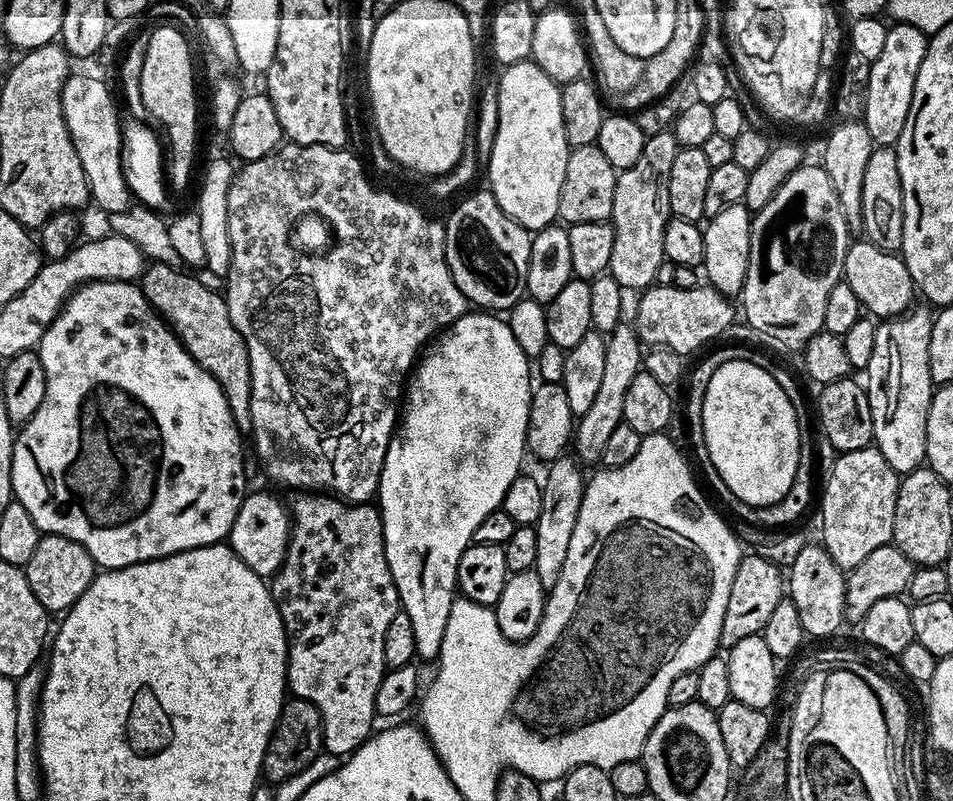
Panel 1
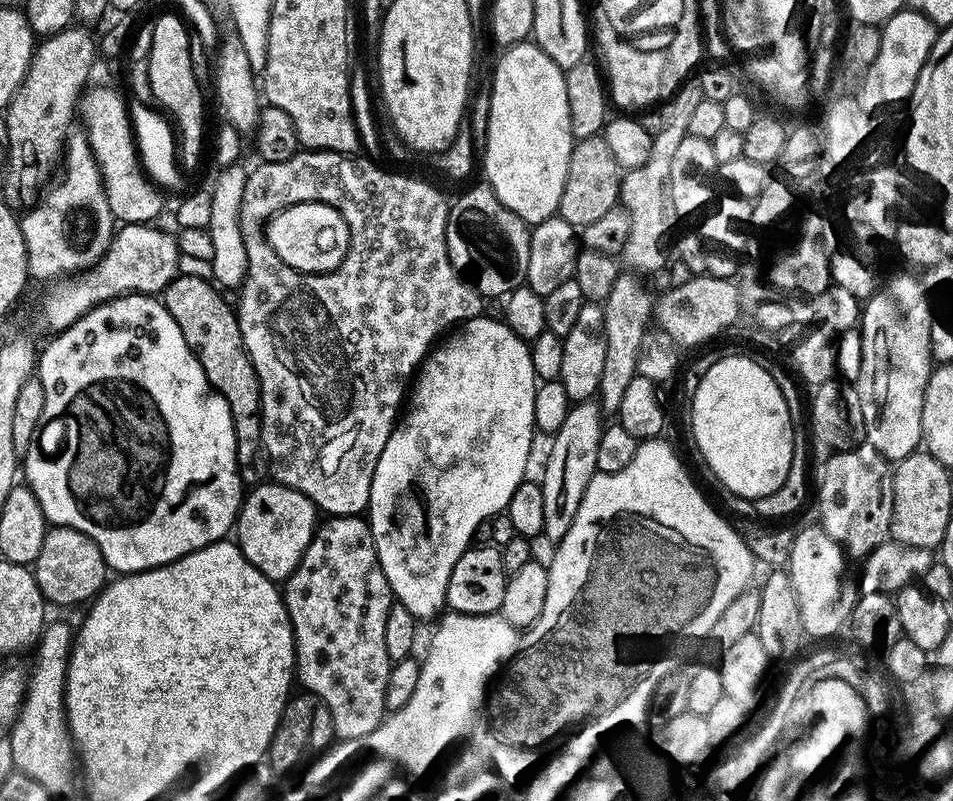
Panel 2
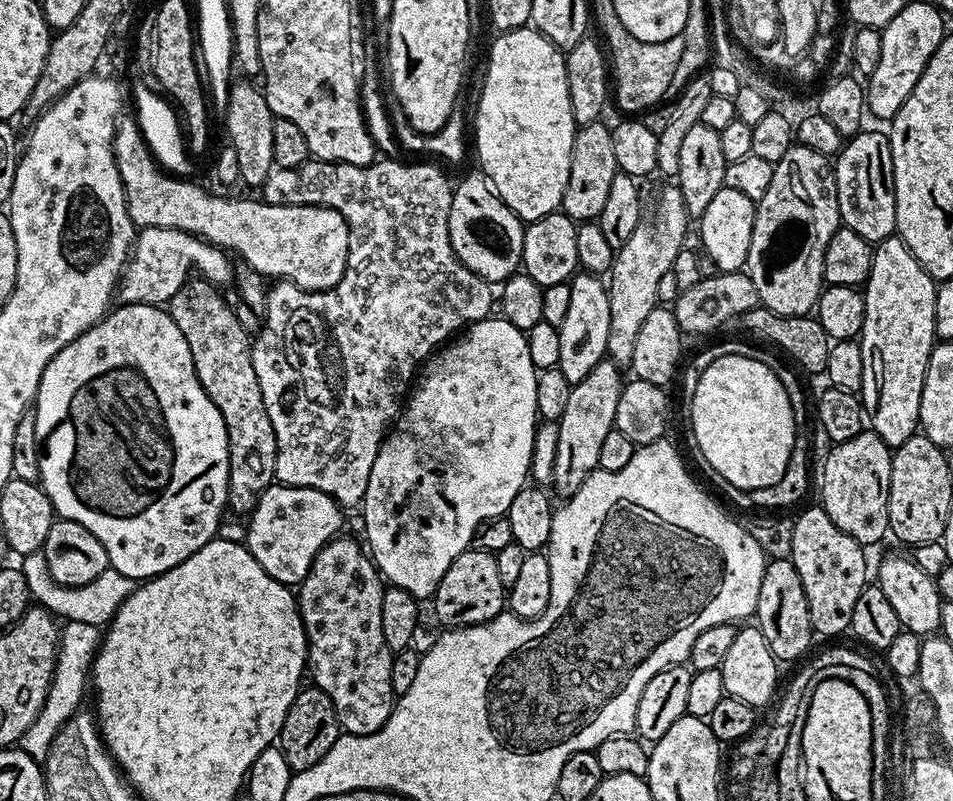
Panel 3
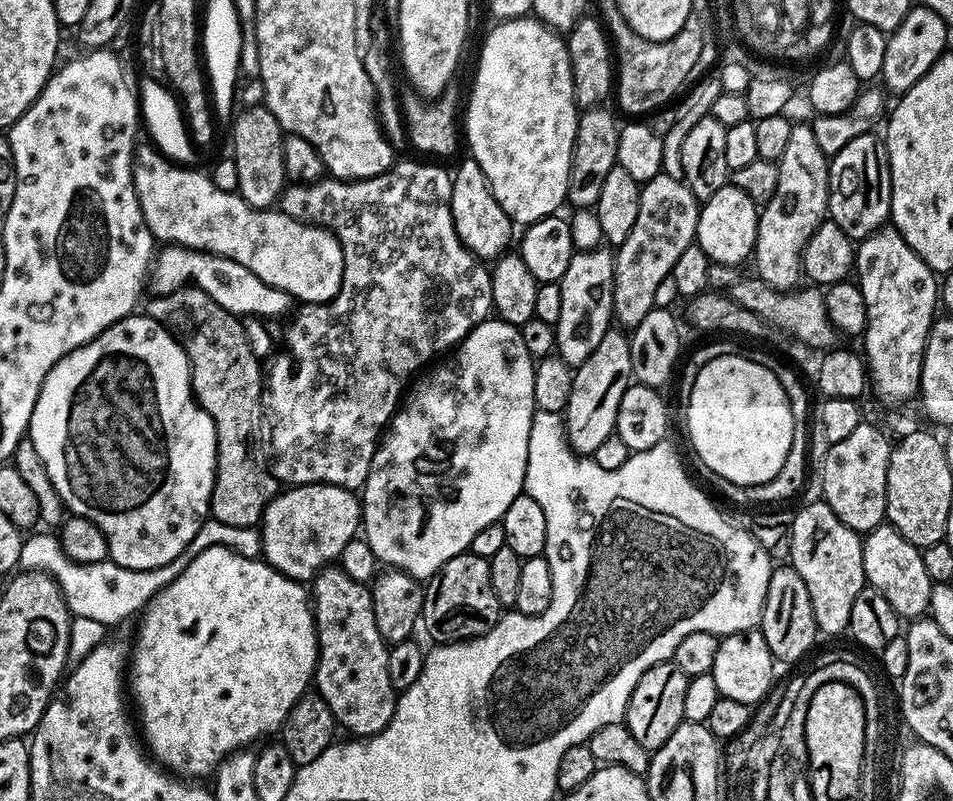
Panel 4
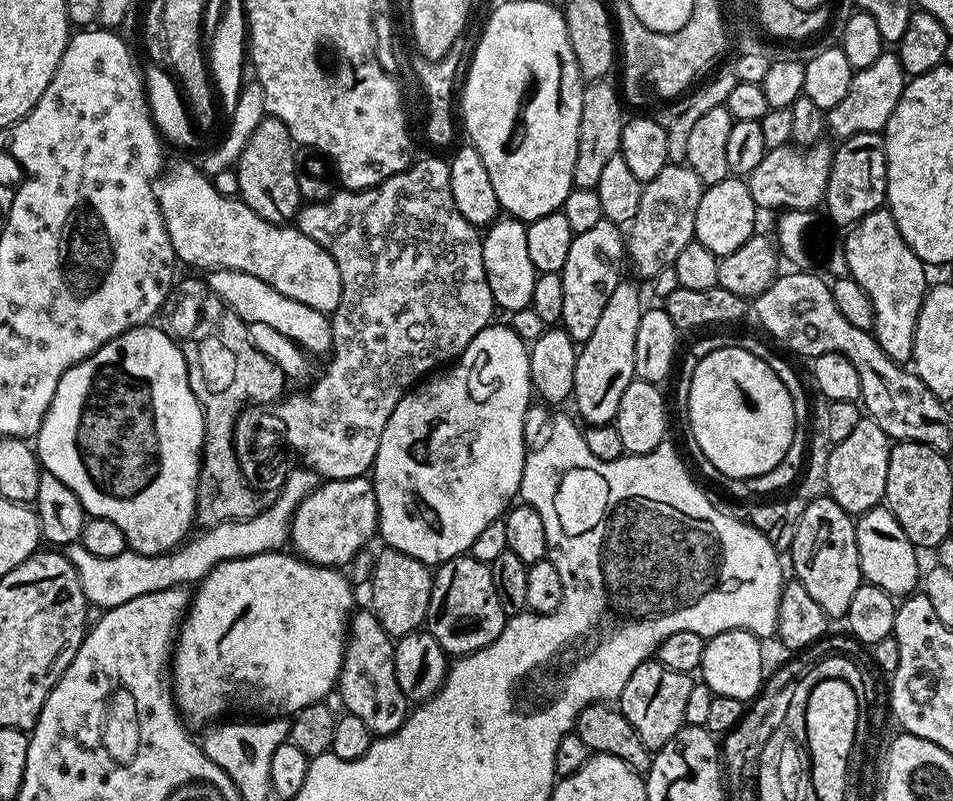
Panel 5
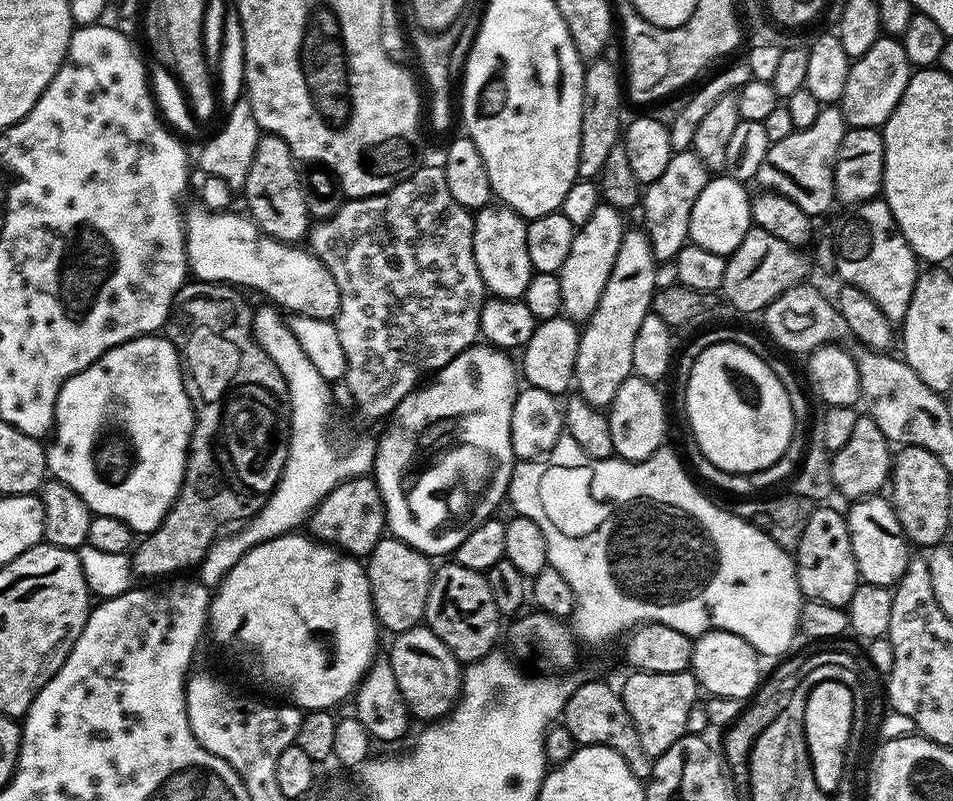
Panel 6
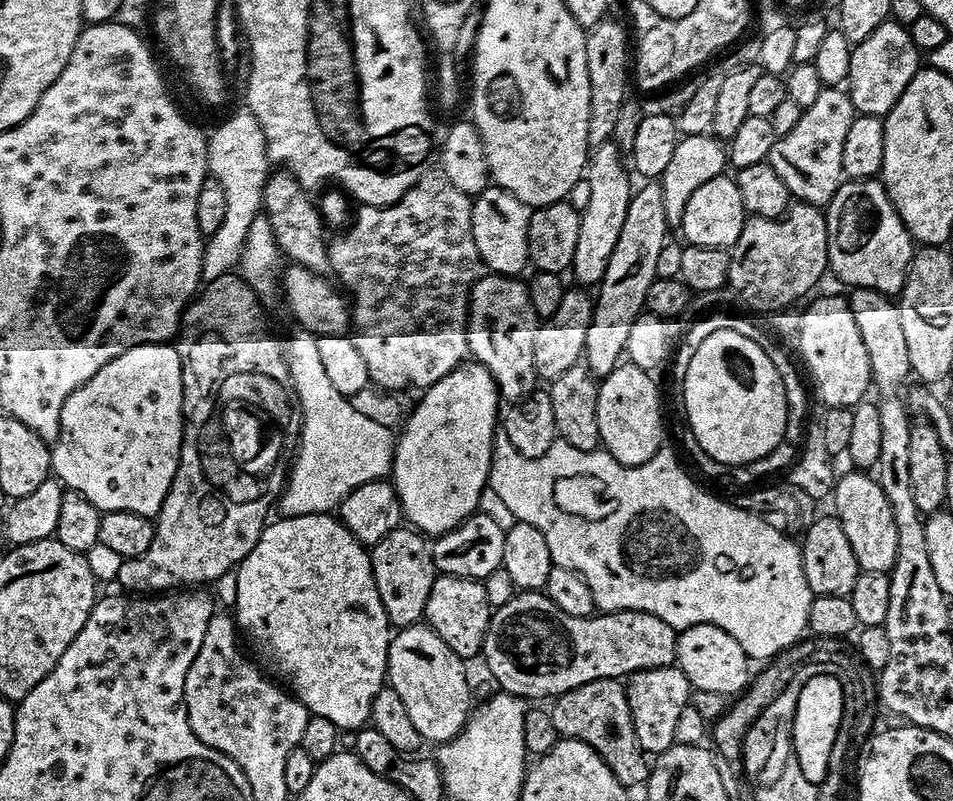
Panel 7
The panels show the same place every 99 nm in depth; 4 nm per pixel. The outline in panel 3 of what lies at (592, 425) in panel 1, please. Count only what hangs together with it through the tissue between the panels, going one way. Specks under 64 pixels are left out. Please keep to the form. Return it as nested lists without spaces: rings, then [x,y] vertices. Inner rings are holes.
[[[669,182],[657,194],[652,213],[649,216],[647,213],[638,222],[638,230],[630,234],[630,242],[615,249],[610,275],[606,280],[610,298],[610,338],[606,338],[606,356],[621,370],[627,369],[634,358],[638,329],[646,323],[650,310],[658,307],[658,281],[671,272],[674,258],[678,258],[681,248],[685,247],[684,235],[688,232],[688,223],[690,217],[682,202],[680,189]]]

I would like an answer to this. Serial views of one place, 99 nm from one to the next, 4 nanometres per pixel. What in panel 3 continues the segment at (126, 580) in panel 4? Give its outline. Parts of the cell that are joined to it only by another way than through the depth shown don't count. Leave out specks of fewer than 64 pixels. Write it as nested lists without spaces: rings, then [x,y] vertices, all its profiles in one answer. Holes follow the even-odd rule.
[[[43,551],[31,552],[28,556],[23,557],[19,569],[26,578],[29,597],[39,607],[44,608],[64,622],[73,620],[97,626],[107,625],[113,614],[122,606],[122,602],[126,602],[126,598],[134,587],[133,580],[126,578],[126,574],[118,574],[118,570],[114,570],[110,566],[102,574],[98,574],[98,578],[94,578],[92,582],[86,582],[86,586],[78,586],[77,588],[62,586],[58,582],[54,582],[54,578],[46,566]]]

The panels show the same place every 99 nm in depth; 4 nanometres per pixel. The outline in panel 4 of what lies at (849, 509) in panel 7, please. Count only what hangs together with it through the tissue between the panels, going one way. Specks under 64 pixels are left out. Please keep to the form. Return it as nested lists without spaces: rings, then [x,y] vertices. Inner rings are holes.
[[[885,522],[863,537],[864,578],[871,587],[880,591],[882,598],[890,602],[897,616],[911,622],[923,617],[930,606],[930,594],[934,581],[926,570],[921,549],[914,547],[898,530]]]

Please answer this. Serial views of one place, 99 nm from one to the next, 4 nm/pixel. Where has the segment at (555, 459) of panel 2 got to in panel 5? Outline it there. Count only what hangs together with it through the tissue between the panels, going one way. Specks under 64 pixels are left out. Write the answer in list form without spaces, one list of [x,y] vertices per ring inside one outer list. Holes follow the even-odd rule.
[[[627,282],[617,284],[614,294],[610,294],[610,302],[606,302],[606,307],[602,309],[594,334],[579,345],[571,403],[576,404],[575,415],[585,425],[612,424],[618,414],[622,394],[626,394],[626,386],[636,379],[634,338],[638,338],[641,311],[639,290]]]

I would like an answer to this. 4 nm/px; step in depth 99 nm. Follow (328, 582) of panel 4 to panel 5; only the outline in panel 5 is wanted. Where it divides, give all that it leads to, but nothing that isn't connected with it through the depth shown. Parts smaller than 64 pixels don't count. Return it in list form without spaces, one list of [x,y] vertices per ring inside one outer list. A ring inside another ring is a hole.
[[[371,610],[353,611],[348,621],[348,630],[344,641],[344,661],[340,667],[338,693],[340,692],[340,700],[344,703],[343,711],[354,715],[355,718],[360,718],[370,732],[377,737],[390,736],[393,732],[397,732],[403,726],[410,711],[410,701],[402,694],[394,674],[395,653],[393,637],[388,636],[386,630],[382,630],[375,614]]]

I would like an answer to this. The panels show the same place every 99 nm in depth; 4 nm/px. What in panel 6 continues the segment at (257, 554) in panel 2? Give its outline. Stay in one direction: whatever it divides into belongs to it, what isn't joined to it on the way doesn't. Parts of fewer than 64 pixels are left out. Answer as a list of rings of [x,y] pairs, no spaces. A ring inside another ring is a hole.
[[[371,475],[359,476],[330,490],[330,494],[326,494],[326,498],[322,498],[322,502],[313,510],[311,524],[311,535],[323,543],[333,545],[350,556],[367,557],[386,532],[384,499],[375,479]]]

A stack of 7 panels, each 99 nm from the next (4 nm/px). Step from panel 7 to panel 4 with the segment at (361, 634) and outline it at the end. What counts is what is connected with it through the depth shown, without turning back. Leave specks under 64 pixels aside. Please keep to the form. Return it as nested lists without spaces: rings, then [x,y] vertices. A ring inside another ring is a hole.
[[[210,546],[191,557],[182,574],[178,574],[178,578],[170,586],[163,588],[148,603],[139,620],[140,629],[136,632],[136,644],[134,640],[130,650],[130,696],[135,709],[137,706],[140,710],[138,728],[147,751],[165,769],[184,778],[204,778],[200,776],[206,775],[207,772],[215,773],[220,763],[228,759],[233,752],[252,746],[259,736],[268,736],[271,732],[279,733],[290,710],[299,702],[301,696],[309,691],[316,675],[316,658],[320,655],[320,645],[316,639],[316,617],[312,614],[309,589],[301,581],[291,580],[289,576],[274,570],[263,559],[251,560],[226,546]]]

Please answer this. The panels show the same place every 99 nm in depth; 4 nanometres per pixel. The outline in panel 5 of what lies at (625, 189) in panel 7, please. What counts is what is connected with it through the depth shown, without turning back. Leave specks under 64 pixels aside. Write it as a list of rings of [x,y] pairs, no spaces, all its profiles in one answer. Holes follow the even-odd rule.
[[[600,220],[598,226],[590,226],[590,230],[573,235],[570,242],[570,254],[566,254],[566,266],[562,269],[562,327],[571,340],[583,342],[594,334],[606,302],[610,302],[610,294],[614,294],[616,285],[621,283],[620,260],[626,256],[626,236],[621,225],[612,224],[609,220]]]

